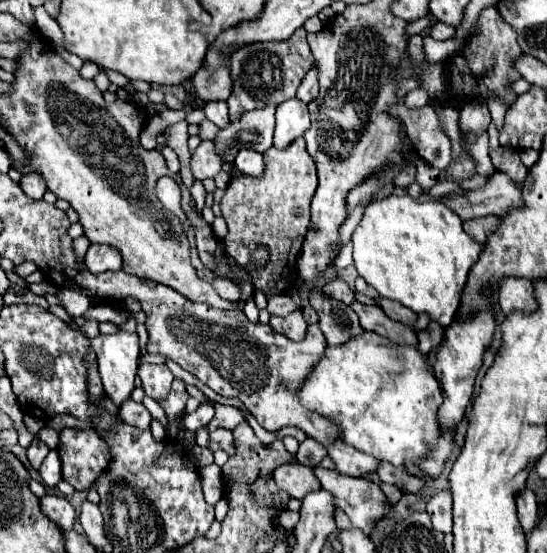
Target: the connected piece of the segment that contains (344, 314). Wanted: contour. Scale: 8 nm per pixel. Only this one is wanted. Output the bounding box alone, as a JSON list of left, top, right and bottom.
[309,289,363,347]

